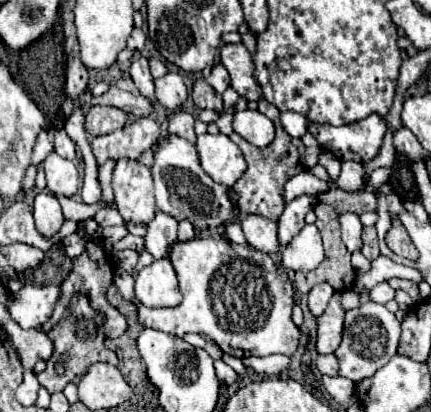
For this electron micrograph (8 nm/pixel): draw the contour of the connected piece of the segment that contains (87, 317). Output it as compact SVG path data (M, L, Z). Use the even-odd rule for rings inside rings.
M75 293L69 303L69 313L61 317L61 321L47 333L55 345L55 351L51 359L47 361L47 369L37 375L39 383L49 391L57 393L63 391L67 383L79 379L91 363L105 361L111 365L117 365L117 355L105 347L105 329L103 329L103 319L99 313L89 305L89 299L85 293ZM97 319L99 319L99 329L97 329Z

